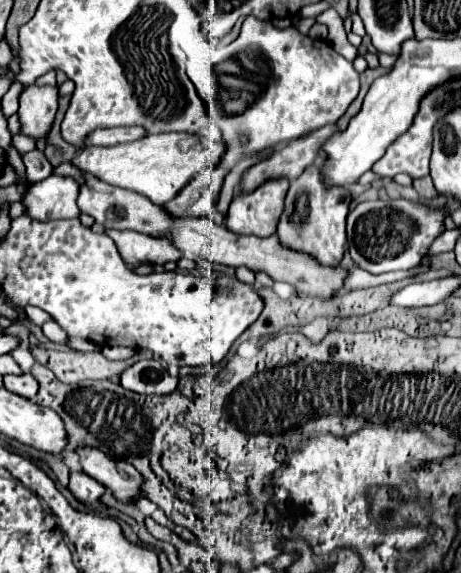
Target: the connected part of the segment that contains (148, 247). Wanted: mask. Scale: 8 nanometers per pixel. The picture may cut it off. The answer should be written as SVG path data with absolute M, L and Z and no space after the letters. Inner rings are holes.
M107 230L107 234L117 238L117 250L127 268L135 268L137 264L177 262L181 258L181 250L169 246L165 238L149 238L133 230Z

